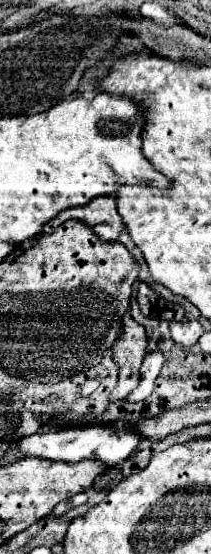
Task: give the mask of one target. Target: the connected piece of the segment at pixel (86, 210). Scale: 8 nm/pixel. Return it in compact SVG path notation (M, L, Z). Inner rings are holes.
M113 197L93 199L89 207L73 207L73 211L63 211L57 219L53 219L53 223L47 223L43 227L43 233L49 233L49 229L55 229L61 221L67 219L77 219L85 223L105 243L115 243L121 231L125 229L125 223L117 211L117 203Z

